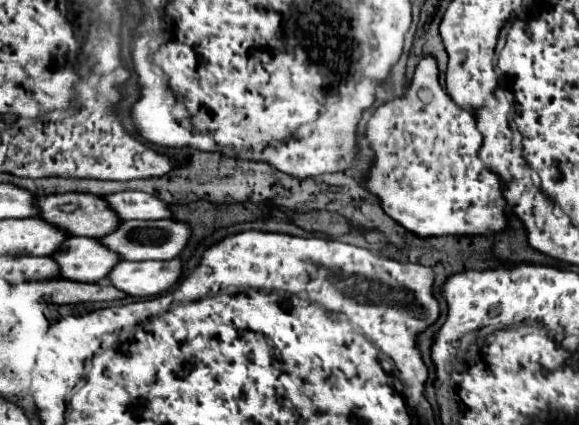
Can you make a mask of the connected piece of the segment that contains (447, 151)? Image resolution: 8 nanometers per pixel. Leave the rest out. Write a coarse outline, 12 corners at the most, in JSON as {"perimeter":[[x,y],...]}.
{"perimeter":[[435,57],[365,125],[365,189],[417,237],[507,229]]}

